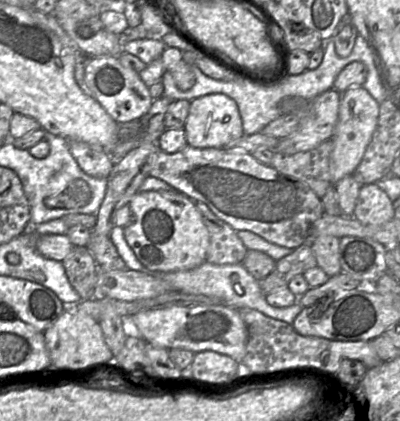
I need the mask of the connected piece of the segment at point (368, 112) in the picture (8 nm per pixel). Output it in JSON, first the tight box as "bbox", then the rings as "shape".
{"bbox":[330,86,379,186],"shape":[[[363,86],[351,87],[341,93],[338,119],[331,137],[330,177],[333,186],[343,177],[352,175],[360,163],[377,126],[379,105]]]}

